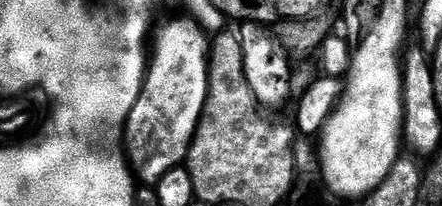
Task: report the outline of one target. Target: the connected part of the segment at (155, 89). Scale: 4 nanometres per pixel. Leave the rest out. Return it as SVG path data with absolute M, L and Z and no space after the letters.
M189 18L174 19L152 43L152 62L142 80L142 92L124 128L124 150L133 174L150 185L185 160L208 93L207 32Z

